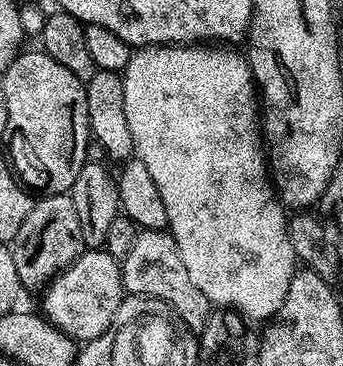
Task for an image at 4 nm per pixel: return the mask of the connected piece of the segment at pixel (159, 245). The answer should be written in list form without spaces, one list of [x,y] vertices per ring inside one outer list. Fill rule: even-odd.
[[[138,229],[135,244],[131,244],[131,252],[127,252],[120,263],[121,285],[126,295],[166,302],[191,332],[200,332],[205,327],[211,313],[211,303],[195,287],[187,267],[183,265],[183,256],[179,256],[179,244],[175,244],[168,229]]]

